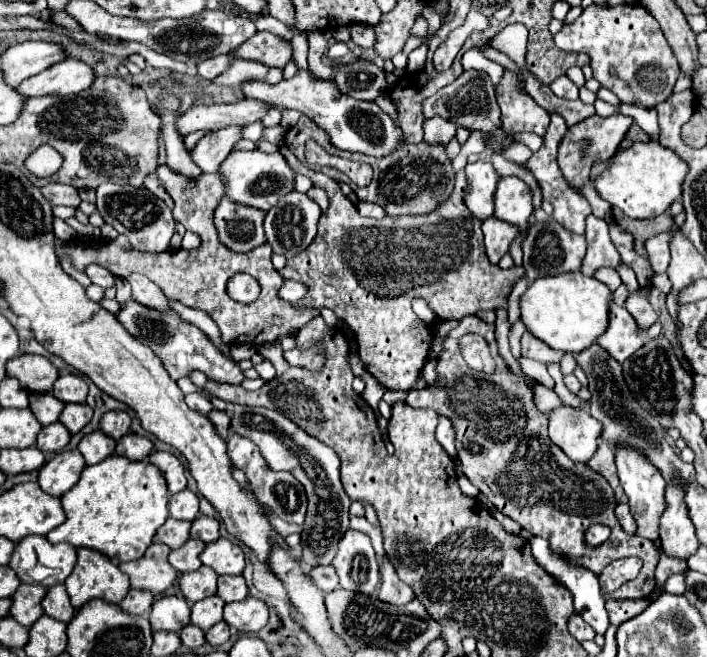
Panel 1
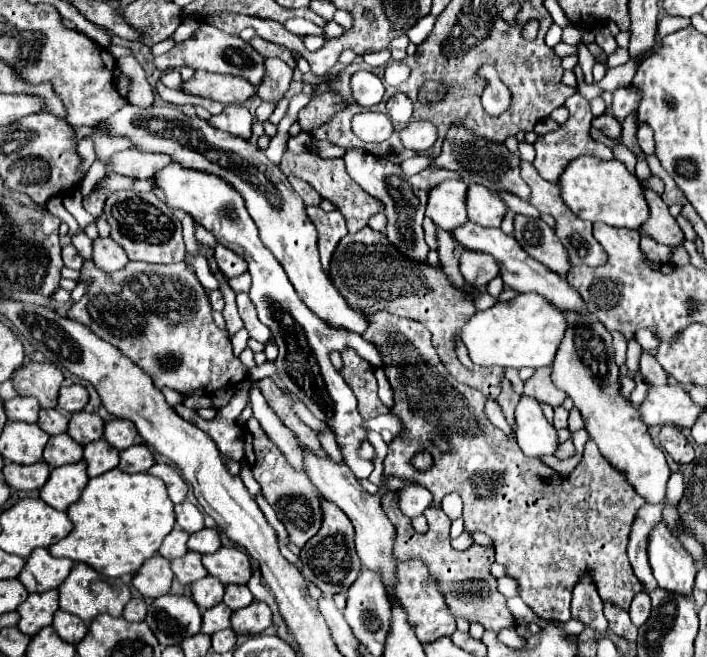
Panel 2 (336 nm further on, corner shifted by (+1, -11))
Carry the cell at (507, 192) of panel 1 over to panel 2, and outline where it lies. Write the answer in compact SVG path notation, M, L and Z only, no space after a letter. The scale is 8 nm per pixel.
M469 185L467 191L467 211L469 221L481 227L501 227L501 221L507 213L503 199L481 185Z

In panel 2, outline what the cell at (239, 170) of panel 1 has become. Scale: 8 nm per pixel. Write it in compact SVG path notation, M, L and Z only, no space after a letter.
M171 163L155 175L155 181L157 181L157 189L165 195L165 203L171 209L183 209L191 213L193 219L201 223L207 231L211 231L221 245L233 249L247 261L249 273L253 277L249 297L253 305L257 307L259 319L273 331L275 341L279 345L277 375L281 383L291 395L299 397L317 419L331 425L331 429L337 435L337 443L343 451L343 461L351 467L355 477L357 479L369 477L374 469L373 463L357 457L359 443L367 440L364 428L377 432L380 432L380 429L389 429L397 437L401 433L401 419L397 419L397 415L393 413L387 413L387 415L379 415L368 421L359 415L355 405L345 405L343 403L343 377L339 377L339 371L331 365L329 351L337 351L337 349L350 346L374 368L379 368L383 364L377 347L373 347L373 343L365 341L357 333L347 333L347 331L339 331L333 327L325 327L325 323L321 323L321 319L317 319L317 315L313 315L313 311L309 311L309 307L301 303L283 267L271 255L271 251L261 243L257 225L253 223L251 215L245 211L245 201L241 199L241 193L235 187L229 187L225 179L221 179L219 175L209 175L203 171L181 167L179 163Z

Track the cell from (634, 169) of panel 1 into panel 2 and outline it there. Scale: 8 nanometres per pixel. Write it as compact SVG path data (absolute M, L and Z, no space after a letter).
M579 157L567 165L561 179L561 197L565 199L565 205L579 217L587 219L591 223L607 223L611 227L627 227L627 229L639 229L641 223L645 223L645 217L649 217L649 205L645 203L645 187L633 175L625 163L611 159L603 161L597 157Z

